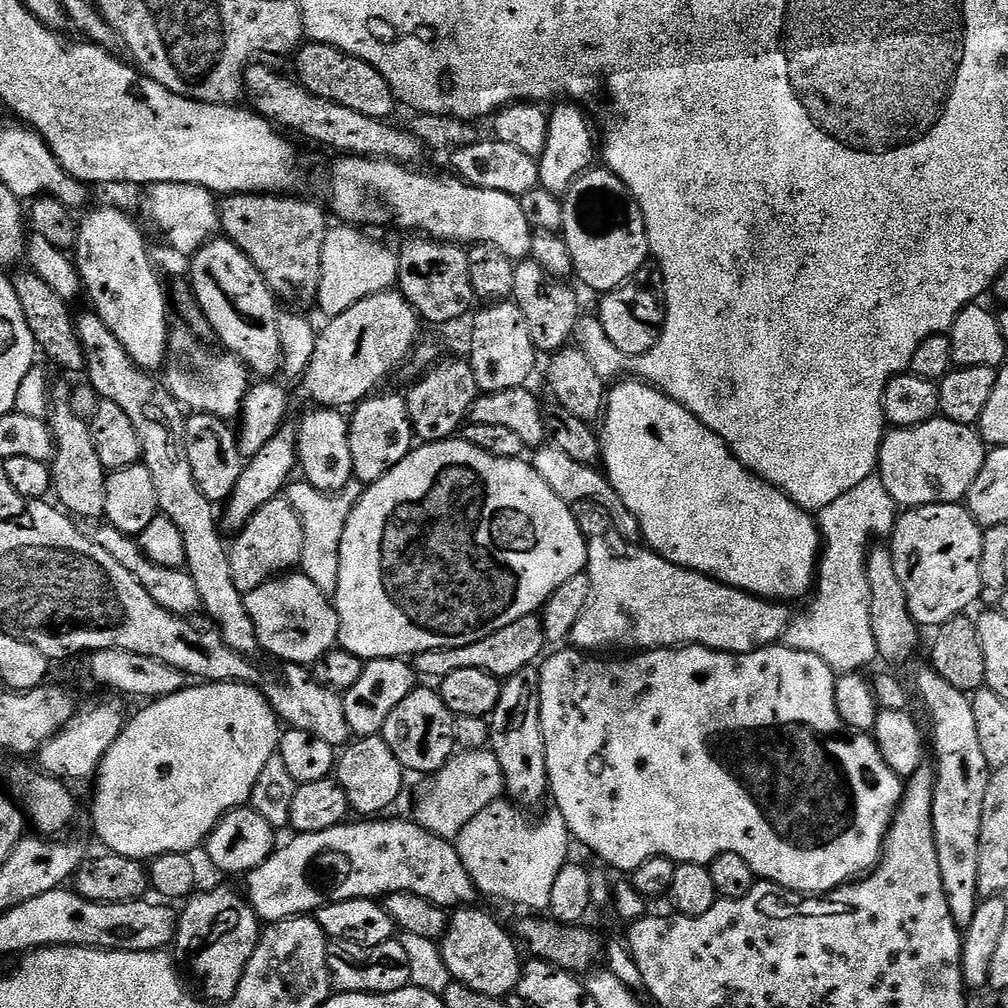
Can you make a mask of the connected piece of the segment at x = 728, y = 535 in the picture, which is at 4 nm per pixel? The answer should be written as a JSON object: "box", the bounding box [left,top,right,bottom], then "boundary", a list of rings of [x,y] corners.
{"box":[599,378,820,602],"boundary":[[[624,378],[613,383],[606,392],[606,407],[602,417],[604,429],[599,429],[600,437],[600,459],[602,461],[602,471],[607,476],[610,486],[622,498],[626,510],[638,518],[638,526],[643,543],[651,548],[653,552],[674,562],[683,568],[689,568],[695,572],[700,572],[704,576],[729,584],[732,588],[737,588],[743,592],[749,592],[751,596],[759,596],[762,600],[773,602],[789,602],[796,600],[799,596],[804,596],[813,591],[814,577],[818,572],[818,561],[820,558],[820,525],[817,517],[800,508],[782,490],[778,490],[773,484],[767,484],[761,476],[755,476],[752,471],[745,468],[744,464],[733,452],[728,449],[726,442],[714,430],[710,430],[690,410],[686,410],[678,402],[674,402],[665,392],[660,392],[651,384],[635,378]]]}

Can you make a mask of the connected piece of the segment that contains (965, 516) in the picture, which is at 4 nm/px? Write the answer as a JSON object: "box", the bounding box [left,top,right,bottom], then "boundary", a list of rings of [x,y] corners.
{"box":[890,503,983,630],"boundary":[[[963,503],[958,504],[927,504],[921,508],[909,508],[899,513],[896,521],[896,529],[892,531],[890,537],[890,547],[892,549],[892,557],[894,558],[894,570],[898,570],[898,578],[902,581],[902,590],[906,590],[906,602],[910,614],[915,618],[917,625],[926,627],[929,630],[935,630],[941,624],[945,624],[947,620],[952,620],[954,617],[967,613],[968,607],[974,605],[980,598],[980,563],[982,562],[982,538],[983,531],[973,516],[968,513],[967,507]]]}

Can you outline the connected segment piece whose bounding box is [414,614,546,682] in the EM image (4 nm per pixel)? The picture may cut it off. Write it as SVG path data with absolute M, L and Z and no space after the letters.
M533 614L518 618L518 622L510 622L510 626L502 626L502 630L494 630L494 634L478 642L470 642L470 646L420 652L414 657L414 667L421 677L429 676L433 682L445 680L454 674L454 670L486 670L491 676L507 678L518 674L518 670L533 667L545 655L544 648L546 641L542 622L539 615Z

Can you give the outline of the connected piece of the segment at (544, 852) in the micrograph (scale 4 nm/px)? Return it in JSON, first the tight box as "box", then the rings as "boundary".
{"box":[454,799,570,914],"boundary":[[[498,799],[486,806],[486,810],[482,810],[482,814],[476,815],[471,822],[466,822],[454,843],[481,897],[493,896],[496,900],[517,904],[520,908],[529,908],[532,911],[529,913],[540,914],[550,906],[550,889],[554,886],[554,878],[558,878],[558,870],[562,870],[562,866],[569,863],[570,833],[566,826],[566,818],[562,818],[558,811],[549,810],[533,828],[531,822],[523,815],[527,816],[511,800]]]}

